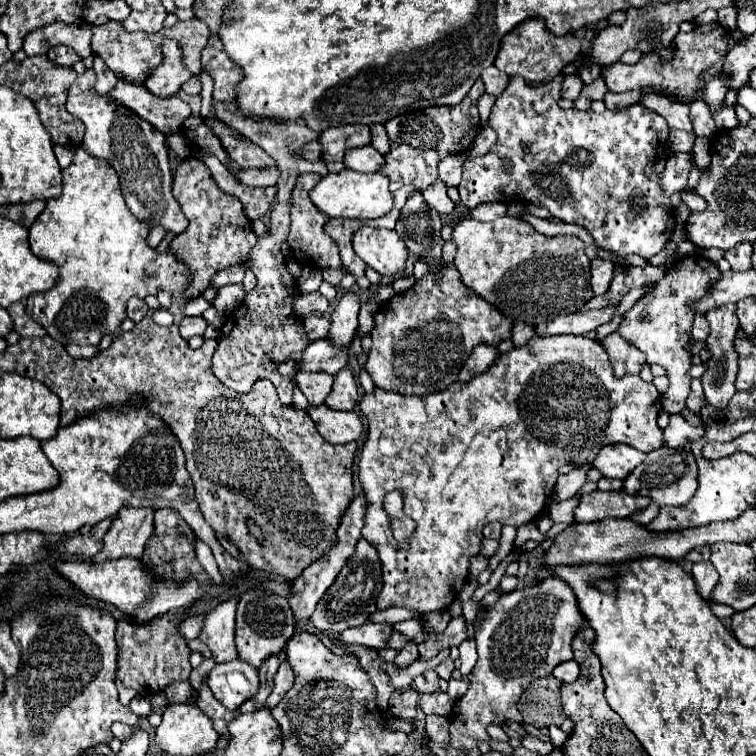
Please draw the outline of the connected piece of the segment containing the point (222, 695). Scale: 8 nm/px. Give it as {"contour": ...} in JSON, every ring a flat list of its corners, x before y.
{"contour":[[241,659,215,665,207,677,207,685,223,707,235,711,243,701,253,697,259,689,257,669]]}

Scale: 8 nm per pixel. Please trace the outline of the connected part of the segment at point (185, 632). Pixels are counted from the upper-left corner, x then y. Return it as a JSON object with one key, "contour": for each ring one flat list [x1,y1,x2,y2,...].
{"contour":[[203,615,199,617,189,617,185,619,181,625,179,625,179,633,181,637,185,637,187,641,195,639,199,633,201,633,201,627,203,627]]}

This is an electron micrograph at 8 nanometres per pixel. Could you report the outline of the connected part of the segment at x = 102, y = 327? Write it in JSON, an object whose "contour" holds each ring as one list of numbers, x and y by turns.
{"contour":[[77,149,73,163,71,163,67,169,63,169,63,193,61,193,57,199,47,199,45,211,37,217,37,223,33,223,33,227,29,229,29,245,31,245,33,255,37,255,37,257,43,259,43,261,51,261,51,263,55,263,55,265,59,267,59,279,57,279,57,283,55,283,49,291,43,293,43,297,47,299,47,309,45,309,47,335,51,335,53,339,61,341,63,345,67,345,67,343,75,343,75,345,99,345,99,341,101,341,101,337,103,337,105,333,117,333,117,331,119,331,119,325,121,325,123,319,127,317,125,307,127,307,127,299,129,299,129,297,133,297,133,295,137,295,137,297,157,295,159,289,169,291,173,297,181,297,183,291,185,291,185,287,187,287,187,283,189,283,187,267,183,267,183,265,181,265,177,259,173,259,173,255,169,255,169,253,161,253,161,255,159,255,153,247,147,245,147,235,149,235,149,225,147,225,147,223,139,223,139,221,131,215,131,211,127,209,125,199,123,199,121,189,119,189,119,179,117,179,117,175,115,175,115,171,109,167,109,163,105,163,103,159,91,157,91,155,89,155,87,151,83,151,83,149]]}

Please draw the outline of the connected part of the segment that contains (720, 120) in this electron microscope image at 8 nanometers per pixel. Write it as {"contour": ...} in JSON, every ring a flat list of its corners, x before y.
{"contour":[[726,106,714,115,717,130,726,131,738,126,737,115,734,106]]}

